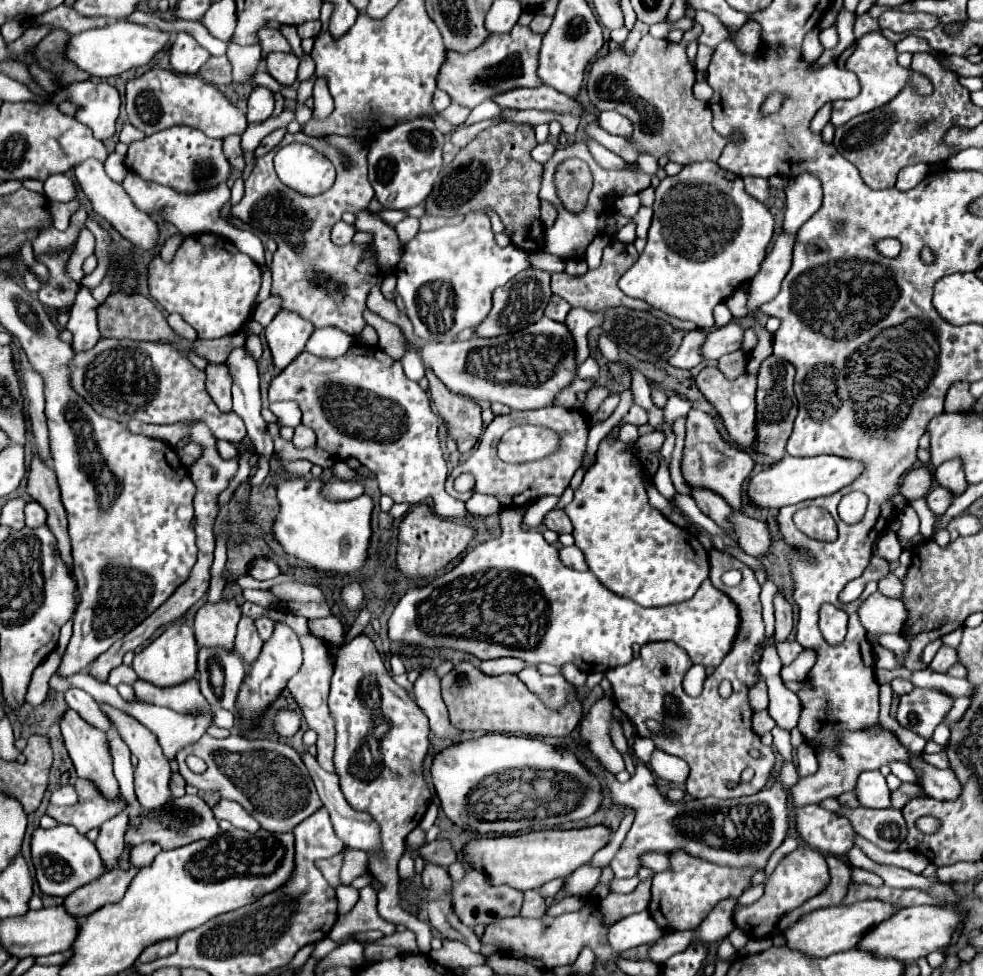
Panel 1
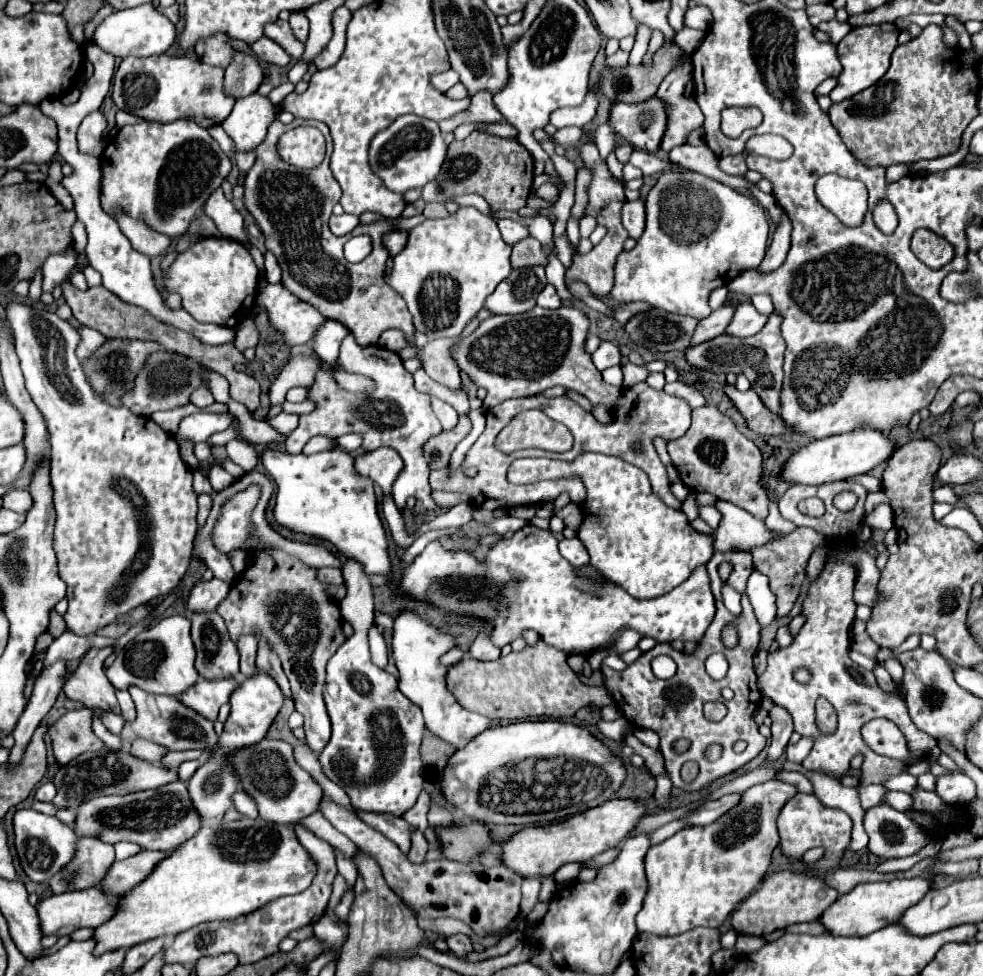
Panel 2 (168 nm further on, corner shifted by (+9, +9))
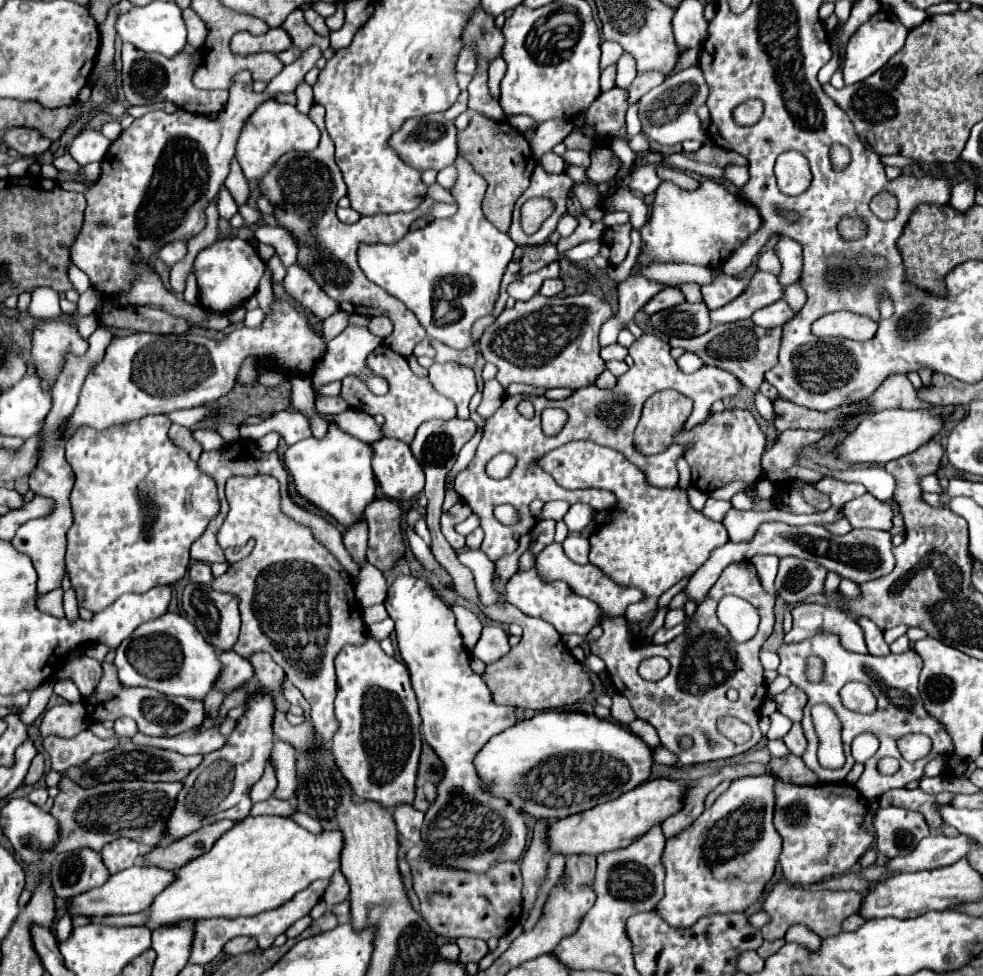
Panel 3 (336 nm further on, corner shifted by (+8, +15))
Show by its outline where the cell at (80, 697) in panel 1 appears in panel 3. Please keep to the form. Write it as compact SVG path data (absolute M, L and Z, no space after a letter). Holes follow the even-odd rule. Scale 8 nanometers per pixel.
M119 717L119 719L115 719L115 733L119 737L133 737L137 733L137 725L129 717Z

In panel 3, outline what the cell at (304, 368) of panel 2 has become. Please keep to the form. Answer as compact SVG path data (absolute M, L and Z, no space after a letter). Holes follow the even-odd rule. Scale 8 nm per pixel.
M337 311L335 317L325 319L325 321L321 323L321 337L323 337L325 341L331 341L331 339L341 331L341 329L347 327L347 317L349 317L349 315Z

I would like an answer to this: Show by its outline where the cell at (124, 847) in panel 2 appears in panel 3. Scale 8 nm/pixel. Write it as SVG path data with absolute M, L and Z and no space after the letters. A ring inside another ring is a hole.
M121 837L121 839L105 845L101 849L101 855L105 859L109 873L117 873L117 871L123 871L123 869L129 869L135 865L135 861L139 857L139 843L133 839Z

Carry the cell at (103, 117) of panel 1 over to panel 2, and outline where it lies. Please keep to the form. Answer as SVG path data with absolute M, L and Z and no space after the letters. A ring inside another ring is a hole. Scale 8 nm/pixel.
M100 111L88 115L88 119L84 119L78 127L78 147L80 147L80 151L100 157L104 129L106 129L106 119Z

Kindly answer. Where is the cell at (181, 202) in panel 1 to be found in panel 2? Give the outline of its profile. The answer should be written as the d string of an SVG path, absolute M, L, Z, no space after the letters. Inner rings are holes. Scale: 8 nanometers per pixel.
M216 189L212 193L212 197L206 201L204 205L204 213L208 217L214 219L216 227L220 229L220 233L228 239L246 243L246 231L244 231L244 221L242 215L236 211L236 207L224 197L222 189Z

